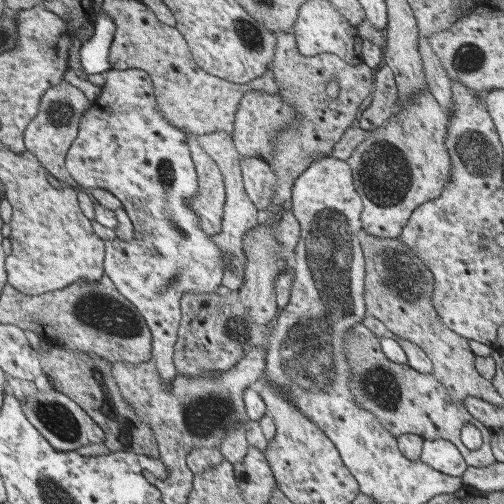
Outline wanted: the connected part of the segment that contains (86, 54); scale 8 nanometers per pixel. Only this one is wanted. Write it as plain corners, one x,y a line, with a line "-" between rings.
110,14
97,15
96,33
81,44
80,62
86,77
92,74
106,74
111,68
109,53
116,35
116,24

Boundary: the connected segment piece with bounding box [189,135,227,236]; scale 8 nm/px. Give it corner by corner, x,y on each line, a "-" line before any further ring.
191,135
189,144
200,176
200,194
193,200
193,209
200,216
201,228
209,236
215,236
224,228
227,203
224,172
217,166
215,159
201,146
197,138

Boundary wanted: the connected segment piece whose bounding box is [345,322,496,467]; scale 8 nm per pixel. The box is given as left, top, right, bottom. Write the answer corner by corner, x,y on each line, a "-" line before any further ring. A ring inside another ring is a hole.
359,322
354,323
351,331
345,335
345,340
350,362
352,362
350,387
353,391
353,398
361,408
372,412
393,436
415,434
425,440
439,440
442,438
452,441
460,451
461,456
464,457
467,466
485,467
496,462
491,449
489,449
489,438
491,438
492,433
480,423
480,420
477,420
468,412
461,401
452,401
448,397
449,393
440,382
437,382
436,377
432,374
417,372
408,364
397,364
397,361
389,360
389,357
385,356
379,348
378,338
-
463,424
473,424
479,430
482,436
482,446
479,449
469,450
459,440
459,430
461,430

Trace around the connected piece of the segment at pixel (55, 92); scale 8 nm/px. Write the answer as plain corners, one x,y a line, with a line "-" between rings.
63,81
61,85
52,87
43,95
39,115
31,121
31,125
25,131
25,144
28,150
37,155
45,168
53,176
57,176
57,180
69,184
69,187
77,186
78,182
68,169
66,158
79,136
81,120
92,105
92,100
89,100
79,88

